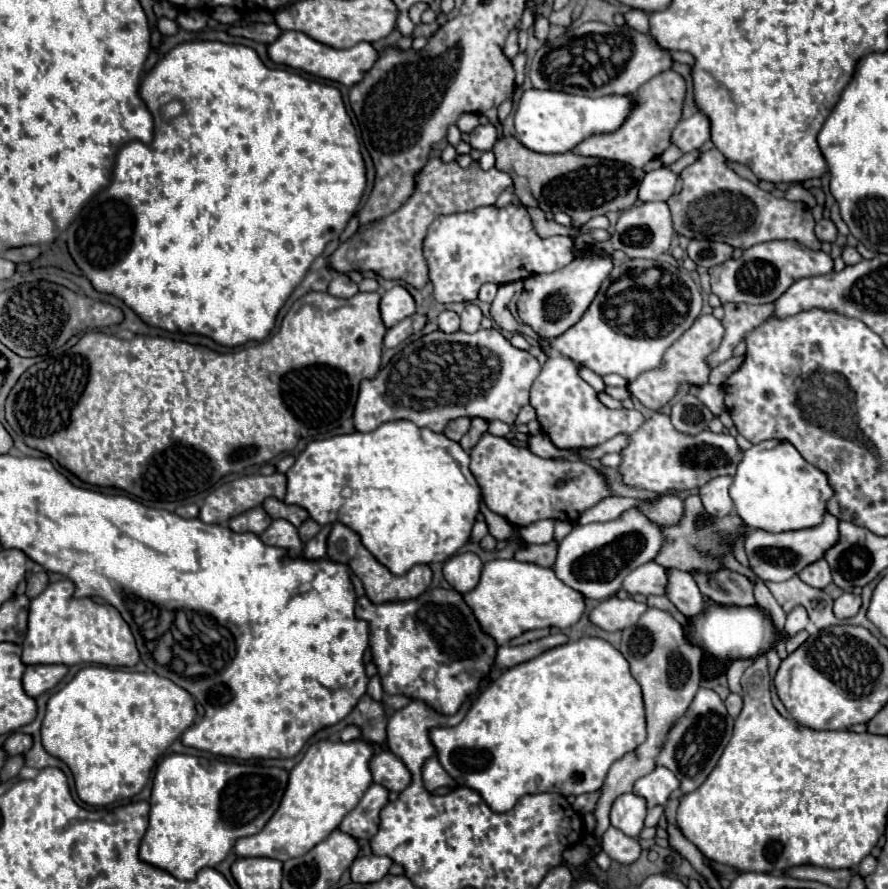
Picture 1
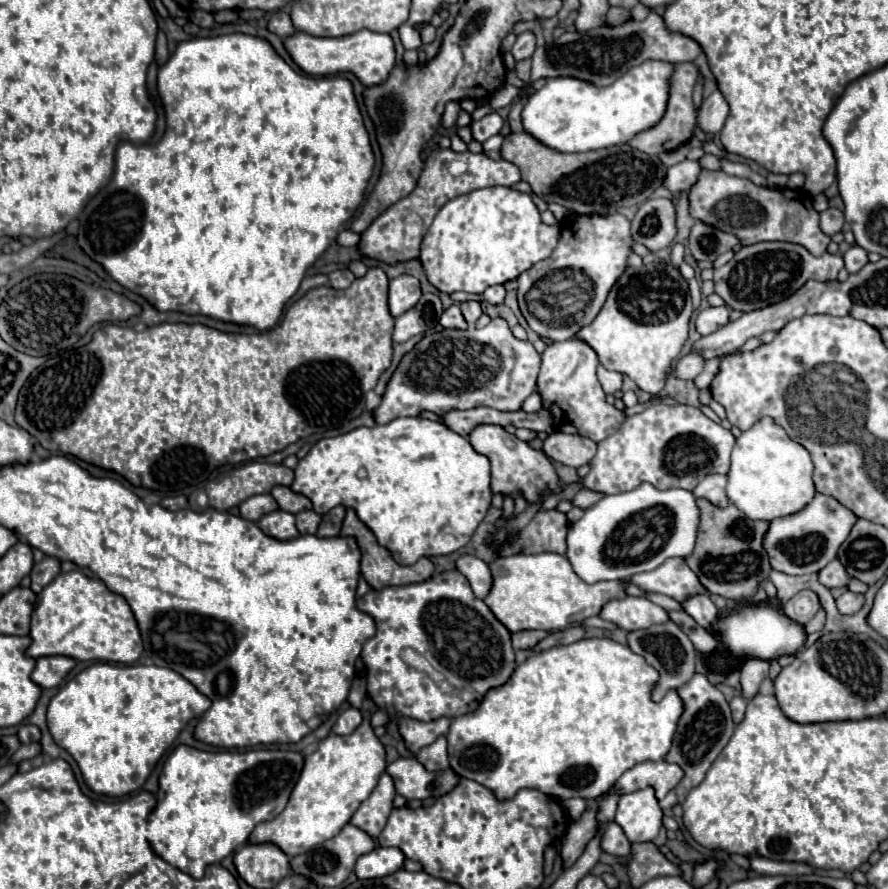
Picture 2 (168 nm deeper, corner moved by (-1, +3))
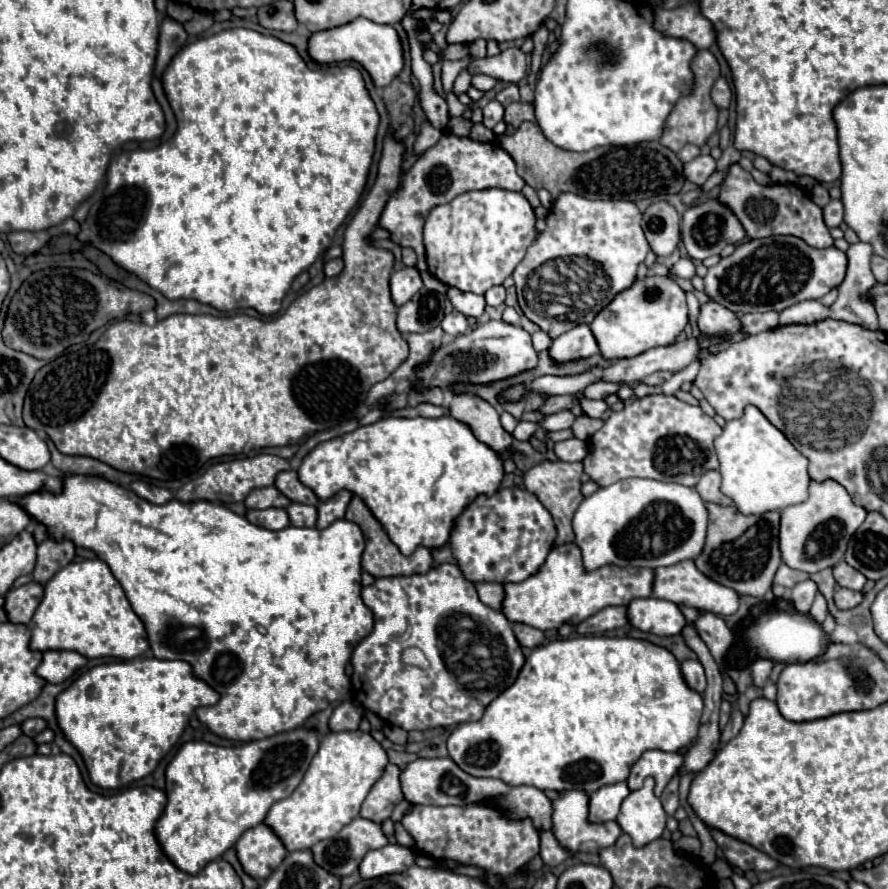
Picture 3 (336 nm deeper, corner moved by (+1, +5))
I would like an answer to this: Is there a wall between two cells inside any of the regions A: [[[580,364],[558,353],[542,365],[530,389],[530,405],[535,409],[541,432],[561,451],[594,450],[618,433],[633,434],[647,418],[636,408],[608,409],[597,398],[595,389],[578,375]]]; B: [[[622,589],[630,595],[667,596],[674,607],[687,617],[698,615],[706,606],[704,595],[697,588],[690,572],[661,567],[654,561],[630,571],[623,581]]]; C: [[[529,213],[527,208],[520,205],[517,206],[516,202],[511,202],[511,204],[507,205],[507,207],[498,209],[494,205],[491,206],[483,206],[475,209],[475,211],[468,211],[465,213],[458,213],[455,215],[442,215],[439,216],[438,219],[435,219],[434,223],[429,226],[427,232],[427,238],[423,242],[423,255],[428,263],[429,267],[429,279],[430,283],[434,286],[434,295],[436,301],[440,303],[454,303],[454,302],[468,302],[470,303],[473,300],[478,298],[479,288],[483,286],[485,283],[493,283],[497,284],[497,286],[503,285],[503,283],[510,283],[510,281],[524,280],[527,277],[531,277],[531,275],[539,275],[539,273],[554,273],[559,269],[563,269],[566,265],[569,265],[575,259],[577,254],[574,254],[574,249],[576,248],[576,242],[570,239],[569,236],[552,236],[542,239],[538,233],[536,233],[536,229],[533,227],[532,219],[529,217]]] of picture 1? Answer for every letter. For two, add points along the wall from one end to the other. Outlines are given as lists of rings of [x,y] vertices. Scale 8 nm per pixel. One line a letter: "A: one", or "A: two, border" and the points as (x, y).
A: one
B: two, border (666, 568), (666, 585), (663, 588), (664, 595)
C: one

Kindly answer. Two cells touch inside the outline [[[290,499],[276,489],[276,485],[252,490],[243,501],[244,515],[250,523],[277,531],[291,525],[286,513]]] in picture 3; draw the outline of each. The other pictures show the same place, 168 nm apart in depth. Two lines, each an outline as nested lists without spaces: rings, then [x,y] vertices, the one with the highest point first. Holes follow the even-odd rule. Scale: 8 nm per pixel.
[[[276,485],[252,490],[242,506],[247,509],[287,508],[290,499],[276,489]]]
[[[285,508],[247,509],[243,513],[250,523],[272,531],[284,530],[291,525]]]

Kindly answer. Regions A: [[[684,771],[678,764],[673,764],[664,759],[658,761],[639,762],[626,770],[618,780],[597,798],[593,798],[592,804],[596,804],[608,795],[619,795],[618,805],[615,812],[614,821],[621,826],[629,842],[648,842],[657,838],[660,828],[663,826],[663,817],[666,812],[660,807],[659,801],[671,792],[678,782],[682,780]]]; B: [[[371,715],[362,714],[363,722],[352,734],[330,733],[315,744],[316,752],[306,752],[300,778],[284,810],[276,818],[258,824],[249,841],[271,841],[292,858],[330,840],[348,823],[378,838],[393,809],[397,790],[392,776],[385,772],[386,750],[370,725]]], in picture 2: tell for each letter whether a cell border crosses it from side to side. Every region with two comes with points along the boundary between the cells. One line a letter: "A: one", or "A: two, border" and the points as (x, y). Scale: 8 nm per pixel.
A: two, border (619, 795), (650, 786), (658, 801)
B: two, border (384, 770), (379, 776), (376, 785), (351, 815), (349, 823)

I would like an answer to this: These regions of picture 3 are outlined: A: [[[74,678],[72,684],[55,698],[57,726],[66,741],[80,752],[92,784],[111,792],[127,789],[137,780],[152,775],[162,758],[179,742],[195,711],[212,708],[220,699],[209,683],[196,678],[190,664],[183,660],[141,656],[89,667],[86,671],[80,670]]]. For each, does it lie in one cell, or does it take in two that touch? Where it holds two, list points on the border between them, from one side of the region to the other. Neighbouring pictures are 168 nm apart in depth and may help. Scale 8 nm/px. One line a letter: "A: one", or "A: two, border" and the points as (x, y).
A: one

